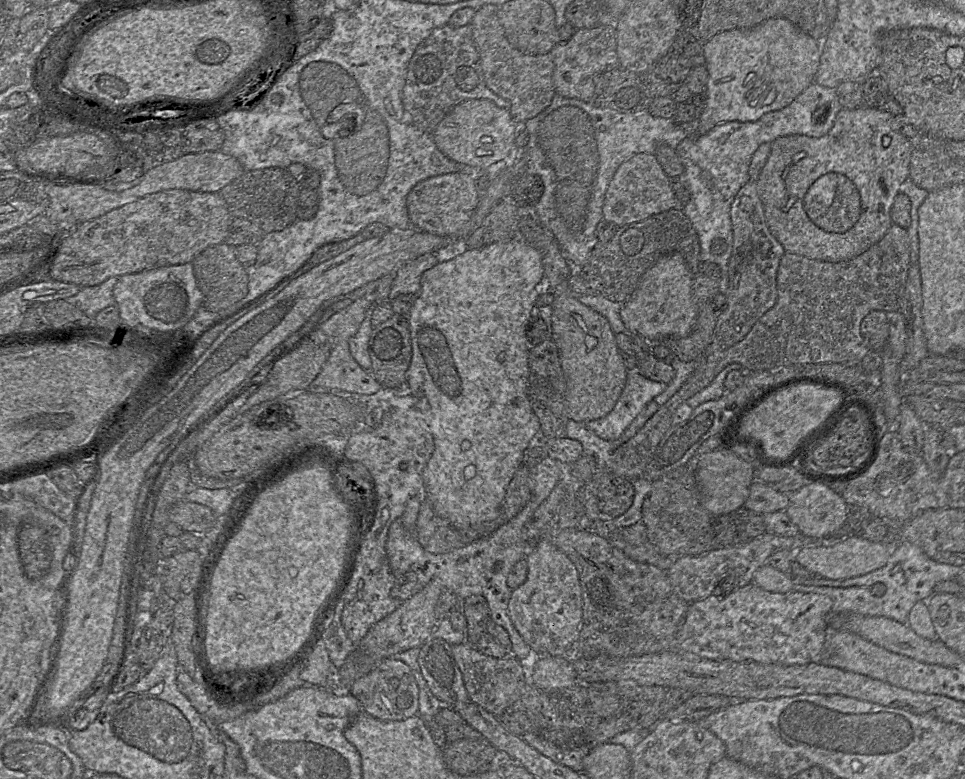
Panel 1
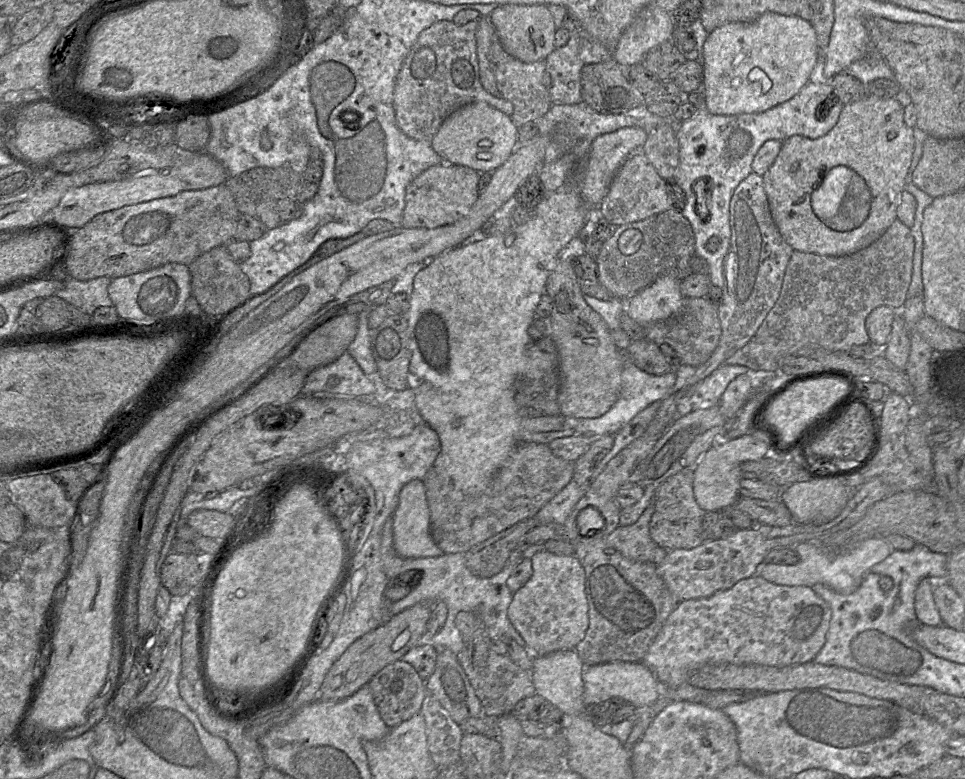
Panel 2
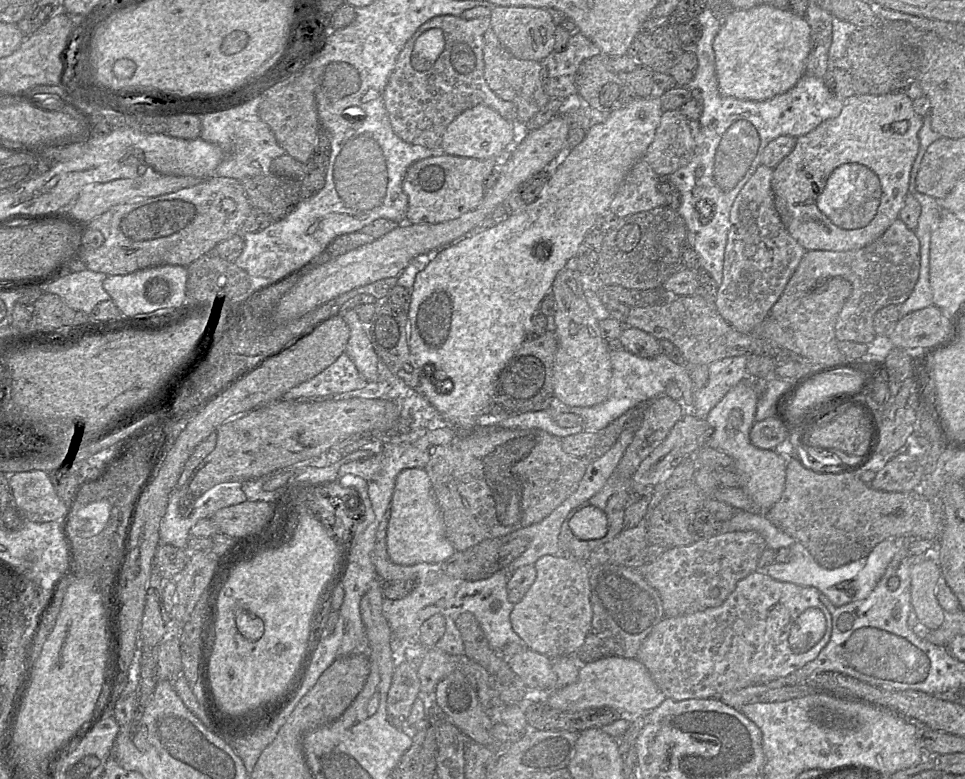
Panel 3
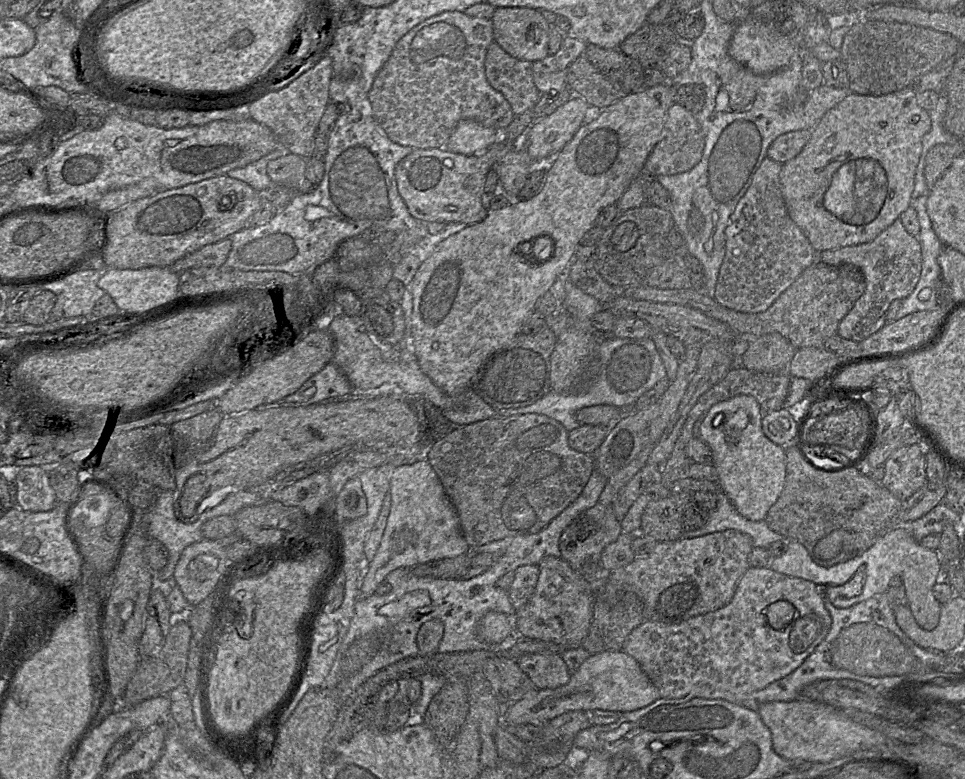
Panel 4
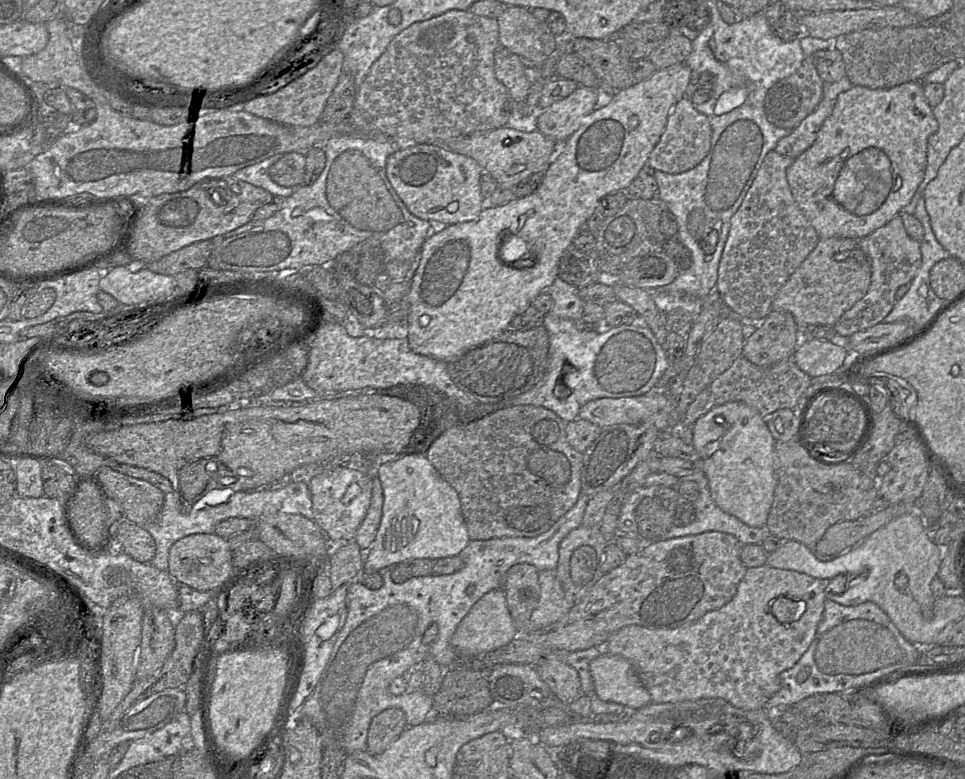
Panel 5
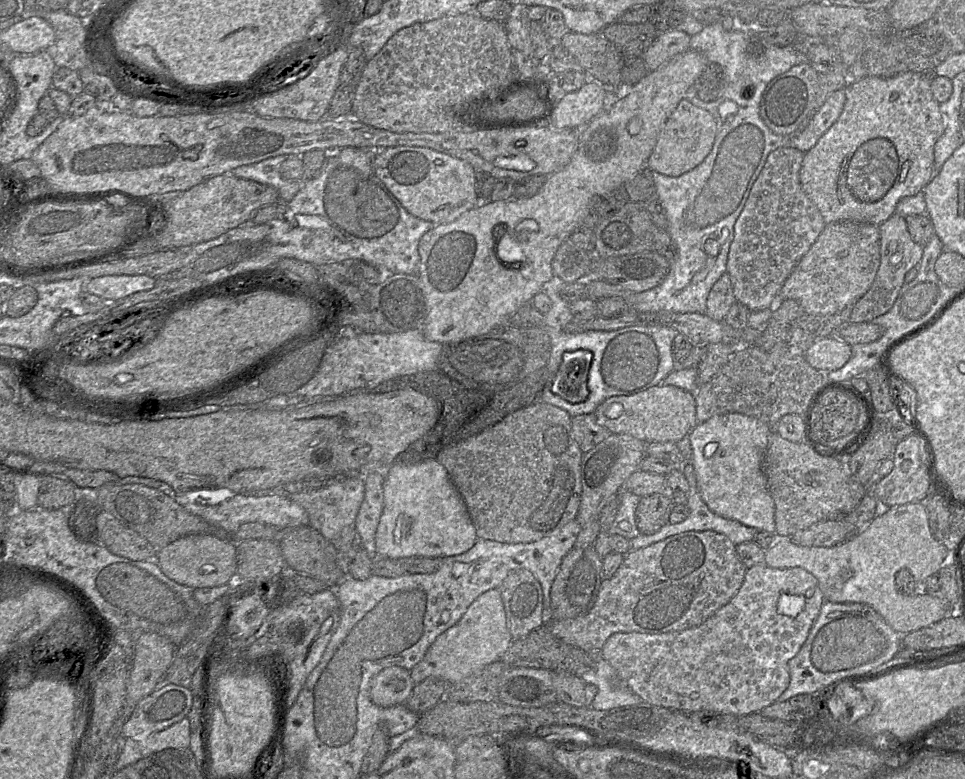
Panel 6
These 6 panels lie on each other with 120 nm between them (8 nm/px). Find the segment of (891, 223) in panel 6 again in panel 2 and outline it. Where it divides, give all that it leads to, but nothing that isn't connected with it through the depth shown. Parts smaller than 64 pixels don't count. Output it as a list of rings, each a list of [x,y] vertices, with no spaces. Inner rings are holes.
[[[896,218],[875,242],[852,254],[822,256],[793,251],[775,305],[751,340],[723,364],[741,365],[752,371],[776,372],[779,359],[785,356],[809,356],[814,349],[849,352],[855,345],[869,343],[865,326],[868,315],[880,306],[899,311],[906,300],[912,278],[914,246],[910,228]]]

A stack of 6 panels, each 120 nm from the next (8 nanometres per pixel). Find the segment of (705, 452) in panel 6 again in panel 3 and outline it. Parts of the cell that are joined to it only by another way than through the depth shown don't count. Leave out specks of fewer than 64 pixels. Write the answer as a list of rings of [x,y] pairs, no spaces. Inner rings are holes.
[[[739,382],[714,406],[706,420],[709,424],[705,431],[705,445],[720,450],[729,455],[734,461],[735,472],[740,477],[740,488],[750,497],[756,508],[761,512],[769,510],[781,497],[786,480],[786,461],[774,450],[765,450],[755,447],[749,438],[750,430],[755,423],[755,413],[758,394],[747,382]]]

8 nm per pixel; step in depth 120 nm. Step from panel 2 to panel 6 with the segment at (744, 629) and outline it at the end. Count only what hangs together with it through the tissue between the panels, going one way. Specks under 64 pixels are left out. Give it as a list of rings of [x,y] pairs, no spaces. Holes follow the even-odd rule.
[[[764,563],[756,564],[747,568],[744,581],[738,592],[732,599],[718,609],[706,621],[696,627],[688,628],[682,631],[669,631],[665,633],[640,633],[640,632],[619,632],[612,634],[600,649],[601,657],[614,668],[617,675],[623,680],[624,686],[635,694],[639,695],[644,702],[649,704],[679,710],[679,712],[693,713],[699,711],[719,711],[720,713],[742,716],[751,713],[760,712],[762,709],[777,702],[781,694],[787,689],[790,683],[789,661],[799,652],[806,641],[811,627],[817,618],[820,609],[825,602],[822,591],[819,588],[818,580],[808,571],[801,567],[792,568],[771,568]],[[781,596],[802,596],[804,605],[802,610],[796,616],[788,616],[779,613],[778,602]]]

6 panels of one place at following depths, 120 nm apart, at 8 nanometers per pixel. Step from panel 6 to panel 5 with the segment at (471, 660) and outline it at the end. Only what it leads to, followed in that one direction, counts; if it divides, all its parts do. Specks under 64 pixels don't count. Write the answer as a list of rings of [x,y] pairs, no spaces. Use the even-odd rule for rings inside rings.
[[[500,587],[485,593],[472,606],[453,633],[451,645],[462,656],[475,656],[505,646],[518,635],[506,604],[504,590]]]

